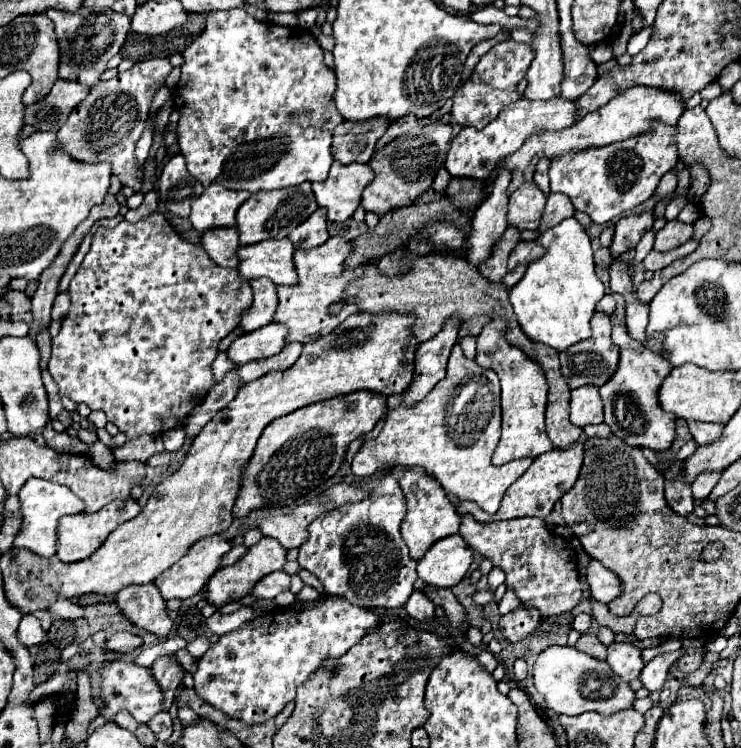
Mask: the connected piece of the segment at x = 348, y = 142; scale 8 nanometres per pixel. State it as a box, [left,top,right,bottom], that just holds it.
[332,121,388,165]

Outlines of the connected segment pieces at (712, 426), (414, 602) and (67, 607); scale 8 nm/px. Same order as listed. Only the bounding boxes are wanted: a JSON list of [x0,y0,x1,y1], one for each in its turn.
[[688,421,724,445],[404,591,434,621],[50,601,84,619]]

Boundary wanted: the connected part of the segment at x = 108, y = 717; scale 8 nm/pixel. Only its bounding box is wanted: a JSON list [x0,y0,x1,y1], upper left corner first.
[100,661,164,723]

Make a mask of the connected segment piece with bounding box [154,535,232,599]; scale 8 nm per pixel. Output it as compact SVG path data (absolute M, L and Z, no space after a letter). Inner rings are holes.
M226 535L200 539L192 549L170 569L166 569L154 583L166 599L190 599L208 583L220 569L222 557L232 549Z

